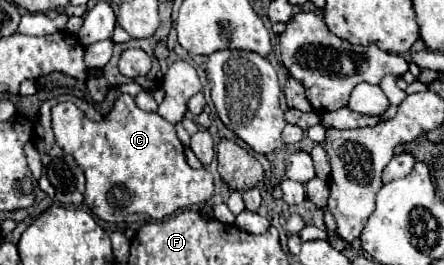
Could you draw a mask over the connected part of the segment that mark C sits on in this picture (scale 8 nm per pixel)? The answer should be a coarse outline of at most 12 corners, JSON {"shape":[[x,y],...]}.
{"shape":[[126,93],[100,123],[52,109],[56,143],[108,223],[214,195],[176,127]]}

